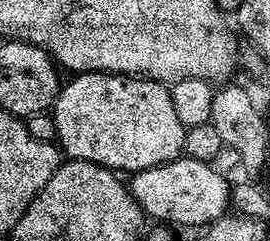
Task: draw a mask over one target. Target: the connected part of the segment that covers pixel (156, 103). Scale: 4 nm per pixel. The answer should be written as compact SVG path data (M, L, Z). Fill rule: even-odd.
M81 72L70 78L73 79L66 86L64 83L58 89L51 107L57 129L55 142L66 159L94 162L114 172L136 172L182 157L187 127L175 113L175 104L171 104L169 86L166 83L159 82L156 78L104 72Z

